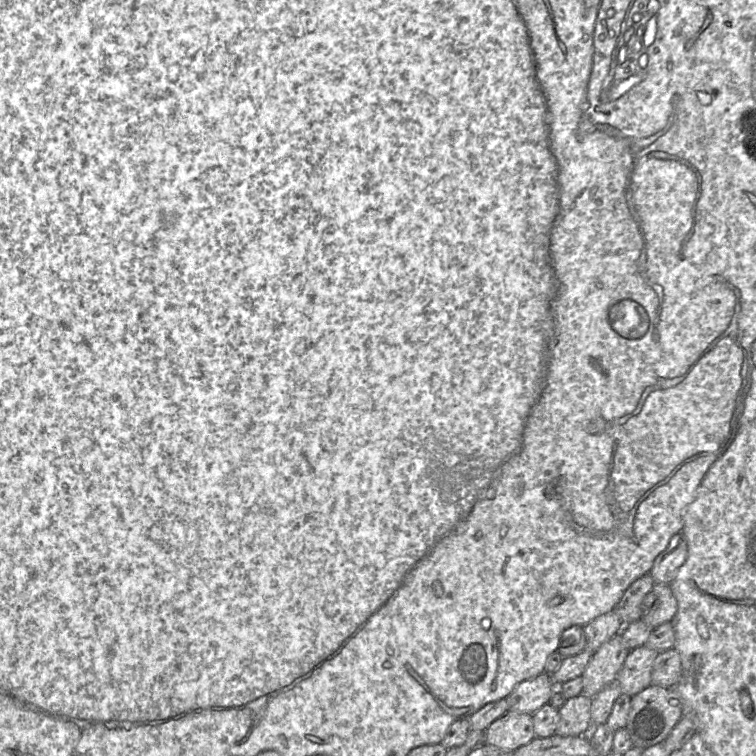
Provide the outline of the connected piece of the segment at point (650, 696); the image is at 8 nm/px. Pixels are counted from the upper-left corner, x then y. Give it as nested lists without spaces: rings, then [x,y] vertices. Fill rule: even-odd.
[[[650,685],[631,697],[631,707],[625,728],[632,746],[646,749],[665,740],[682,717],[682,703],[673,688]]]

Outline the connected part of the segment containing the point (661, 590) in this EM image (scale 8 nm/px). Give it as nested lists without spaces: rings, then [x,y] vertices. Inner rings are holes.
[[[655,583],[644,599],[644,613],[640,618],[652,628],[672,621],[677,612],[677,600],[668,583]]]

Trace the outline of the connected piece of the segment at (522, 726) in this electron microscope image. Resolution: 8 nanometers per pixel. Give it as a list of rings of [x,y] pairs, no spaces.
[[[508,710],[485,730],[484,743],[515,751],[534,739],[532,714]]]

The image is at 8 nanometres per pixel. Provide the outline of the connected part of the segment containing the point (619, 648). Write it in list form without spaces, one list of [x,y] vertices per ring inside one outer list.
[[[617,634],[603,643],[592,655],[581,677],[582,693],[593,698],[617,677],[630,649]]]

